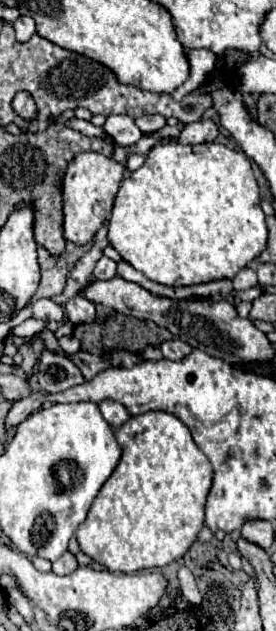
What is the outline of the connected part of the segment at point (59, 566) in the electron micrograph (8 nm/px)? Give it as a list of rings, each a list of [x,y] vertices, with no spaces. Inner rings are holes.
[[[65,551],[55,563],[53,563],[53,573],[55,575],[69,575],[71,571],[75,571],[77,569],[77,561],[75,561],[75,557],[69,553],[69,551]]]

